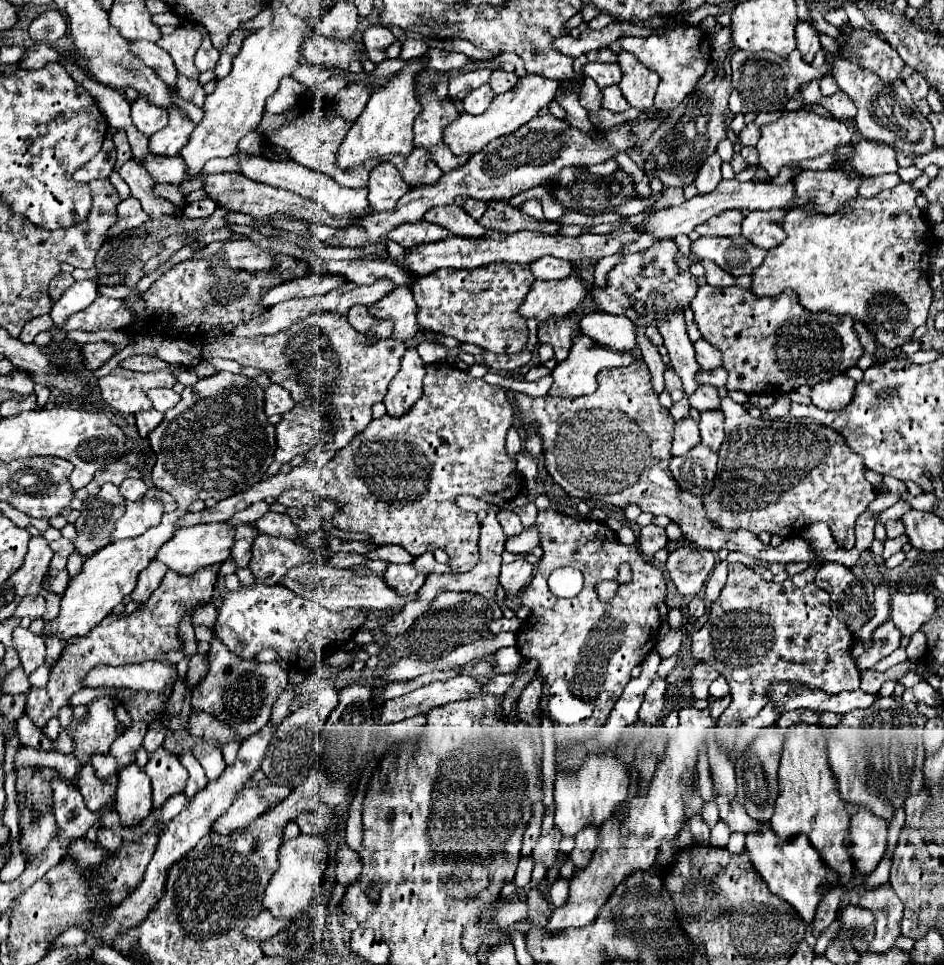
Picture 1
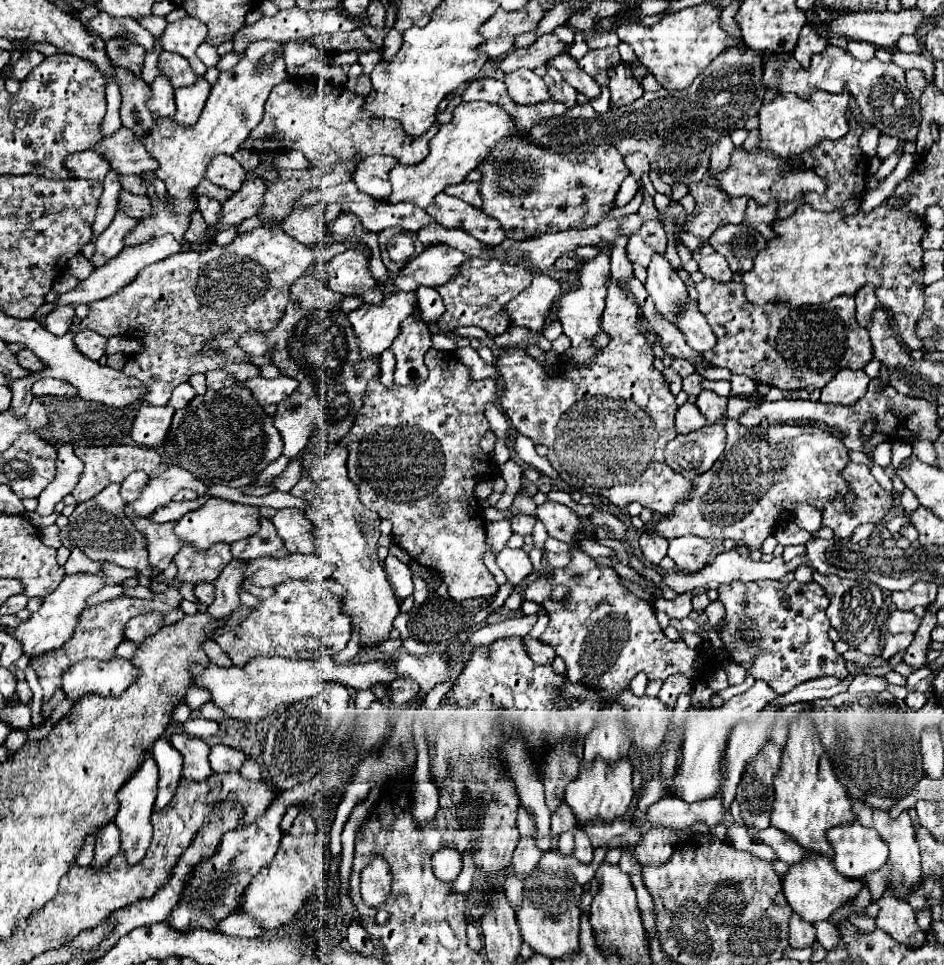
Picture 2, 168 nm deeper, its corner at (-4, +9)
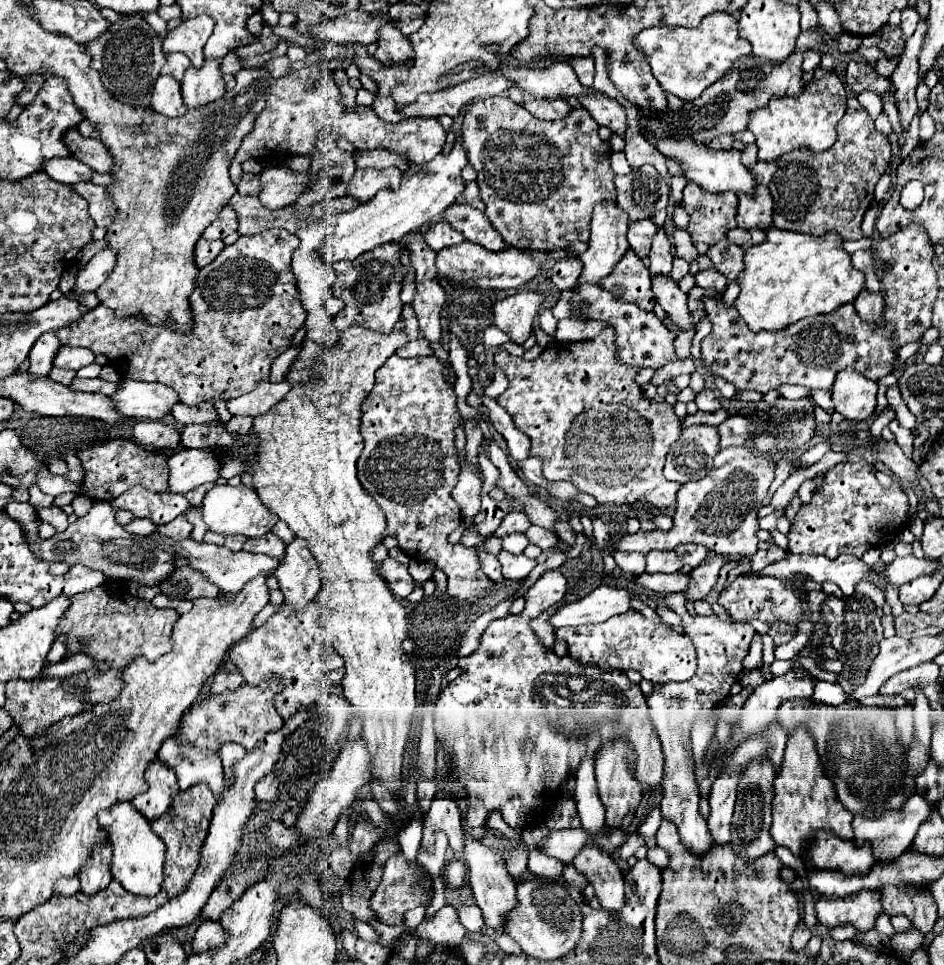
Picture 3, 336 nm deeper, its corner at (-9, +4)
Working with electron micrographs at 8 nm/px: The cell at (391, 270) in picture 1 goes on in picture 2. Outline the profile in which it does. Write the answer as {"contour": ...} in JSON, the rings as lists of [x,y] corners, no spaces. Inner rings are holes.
{"contour":[[[261,226],[251,232],[241,232],[227,246],[217,242],[205,244],[205,250],[183,250],[165,258],[163,262],[147,266],[139,276],[125,286],[121,292],[97,300],[89,304],[89,314],[85,316],[85,330],[95,330],[101,336],[137,336],[143,342],[143,350],[131,355],[122,372],[137,378],[145,384],[143,402],[151,406],[165,406],[171,398],[171,390],[187,382],[195,372],[217,370],[223,362],[243,362],[247,354],[237,348],[237,340],[245,330],[261,330],[267,332],[275,328],[275,324],[285,314],[285,306],[289,302],[291,284],[305,274],[309,266],[313,266],[321,256],[331,258],[335,254],[333,246],[327,250],[309,248],[295,238],[287,236],[281,228]]]}

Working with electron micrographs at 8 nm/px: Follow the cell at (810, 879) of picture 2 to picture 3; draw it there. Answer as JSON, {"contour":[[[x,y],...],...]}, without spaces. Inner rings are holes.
{"contour":[[[862,891],[854,899],[828,899],[816,901],[816,919],[826,927],[854,925],[860,933],[870,931],[882,913],[880,893]]]}

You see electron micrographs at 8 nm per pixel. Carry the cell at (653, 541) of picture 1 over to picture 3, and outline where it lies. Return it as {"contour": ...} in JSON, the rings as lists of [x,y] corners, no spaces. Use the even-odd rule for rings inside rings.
{"contour":[[[652,551],[646,555],[648,573],[676,573],[682,565],[684,563],[674,555],[674,551]]]}

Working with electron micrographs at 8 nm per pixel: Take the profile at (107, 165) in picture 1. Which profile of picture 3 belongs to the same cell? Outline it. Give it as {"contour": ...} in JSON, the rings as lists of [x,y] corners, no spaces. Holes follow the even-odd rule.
{"contour":[[[72,155],[70,157],[56,157],[56,159],[48,161],[48,163],[44,163],[42,171],[48,173],[50,179],[60,181],[64,185],[90,181],[90,175],[92,175],[92,169],[86,167],[84,163],[80,163],[78,159],[74,159]]]}

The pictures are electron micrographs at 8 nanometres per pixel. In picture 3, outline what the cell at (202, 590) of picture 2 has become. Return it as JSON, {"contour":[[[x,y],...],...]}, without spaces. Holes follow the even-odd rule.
{"contour":[[[184,565],[184,567],[176,567],[172,575],[168,575],[160,585],[160,591],[168,597],[168,599],[196,599],[196,597],[216,597],[220,593],[220,589],[212,583],[208,583],[198,571],[194,571],[192,567]]]}

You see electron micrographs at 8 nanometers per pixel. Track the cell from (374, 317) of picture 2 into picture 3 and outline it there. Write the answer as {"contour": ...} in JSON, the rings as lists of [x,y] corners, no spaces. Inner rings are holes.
{"contour":[[[362,327],[342,331],[336,345],[322,355],[316,367],[312,367],[312,375],[316,375],[316,379],[312,379],[312,383],[292,383],[288,395],[276,403],[272,411],[256,417],[250,429],[252,435],[260,439],[260,447],[256,447],[256,467],[252,467],[250,473],[252,485],[262,503],[274,511],[296,537],[302,537],[308,543],[312,557],[324,571],[320,577],[320,591],[316,595],[316,601],[322,605],[320,625],[332,635],[334,649],[344,659],[346,673],[342,689],[344,697],[362,719],[362,739],[366,741],[372,759],[372,779],[386,787],[394,797],[402,793],[402,757],[408,741],[412,711],[416,707],[416,679],[410,657],[404,655],[402,649],[402,643],[408,637],[406,611],[380,577],[376,569],[378,565],[370,559],[372,547],[382,541],[382,533],[386,531],[384,511],[360,485],[356,477],[356,461],[364,447],[360,435],[360,405],[374,387],[374,373],[378,367],[384,365],[386,359],[392,357],[406,341],[404,331],[392,331],[390,335],[374,333]],[[314,393],[330,395],[328,407],[324,409],[326,413],[320,413],[320,405],[308,403],[310,399],[316,399]]]}

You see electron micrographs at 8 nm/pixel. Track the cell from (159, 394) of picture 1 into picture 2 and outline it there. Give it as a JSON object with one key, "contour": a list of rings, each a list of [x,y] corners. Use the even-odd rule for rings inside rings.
{"contour":[[[183,382],[183,384],[179,384],[179,386],[173,390],[173,394],[171,394],[171,398],[169,398],[167,404],[169,404],[171,408],[179,410],[179,408],[187,406],[187,402],[189,402],[193,396],[195,396],[195,390],[191,388],[191,384],[189,384],[189,382]]]}

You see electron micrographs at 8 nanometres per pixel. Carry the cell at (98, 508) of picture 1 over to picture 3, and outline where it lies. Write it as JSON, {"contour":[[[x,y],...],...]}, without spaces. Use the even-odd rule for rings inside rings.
{"contour":[[[8,499],[6,513],[24,527],[24,535],[32,547],[32,553],[46,563],[62,561],[70,567],[80,563],[88,569],[104,573],[106,577],[122,577],[142,585],[158,585],[162,579],[168,577],[168,573],[174,571],[174,561],[170,559],[170,555],[156,547],[150,537],[136,537],[124,531],[124,527],[114,521],[116,509],[106,501],[94,503],[94,507],[76,523],[68,525],[64,533],[56,533],[52,539],[46,541],[40,541],[38,537],[38,521],[28,521],[28,517],[36,517],[36,511],[30,503],[18,503],[14,499]]]}

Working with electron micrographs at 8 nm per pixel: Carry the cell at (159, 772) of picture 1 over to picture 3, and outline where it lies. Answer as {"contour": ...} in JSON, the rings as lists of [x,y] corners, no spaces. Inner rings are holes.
{"contour":[[[152,761],[148,765],[148,771],[144,773],[144,779],[148,783],[148,791],[142,793],[142,795],[136,795],[136,799],[132,799],[132,805],[148,821],[152,821],[152,819],[158,819],[160,815],[164,815],[170,809],[172,799],[180,789],[178,789],[174,771],[164,767],[158,761]]]}

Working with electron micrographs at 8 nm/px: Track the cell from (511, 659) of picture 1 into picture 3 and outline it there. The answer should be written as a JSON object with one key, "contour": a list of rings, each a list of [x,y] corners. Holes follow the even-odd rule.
{"contour":[[[558,569],[546,571],[526,591],[524,611],[492,621],[482,633],[478,649],[470,657],[460,659],[458,665],[464,667],[466,673],[448,683],[440,695],[440,699],[464,699],[460,703],[472,703],[472,715],[466,711],[450,725],[444,723],[444,727],[438,727],[438,745],[452,751],[452,777],[460,779],[468,789],[470,809],[476,809],[478,805],[488,813],[500,811],[502,819],[512,829],[524,829],[540,816],[544,817],[544,814],[536,815],[536,799],[546,793],[558,795],[560,785],[568,779],[568,771],[574,771],[576,765],[578,769],[584,755],[596,755],[598,749],[608,741],[630,741],[636,753],[636,779],[640,783],[656,789],[662,781],[664,755],[654,725],[648,717],[646,697],[642,695],[640,687],[632,683],[624,673],[600,671],[600,667],[580,667],[580,663],[576,663],[576,659],[570,655],[558,657],[550,647],[544,647],[538,641],[536,633],[530,627],[530,623],[544,609],[562,601],[566,585],[566,577]]]}

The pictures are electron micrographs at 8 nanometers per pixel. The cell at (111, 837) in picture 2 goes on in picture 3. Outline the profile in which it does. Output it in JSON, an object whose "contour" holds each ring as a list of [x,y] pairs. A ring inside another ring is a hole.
{"contour":[[[108,843],[92,851],[92,859],[84,863],[84,867],[80,867],[80,871],[76,873],[76,877],[80,879],[80,891],[84,891],[86,895],[96,895],[104,887],[108,887],[108,883],[112,881],[108,869],[110,859],[112,859],[112,847]]]}

